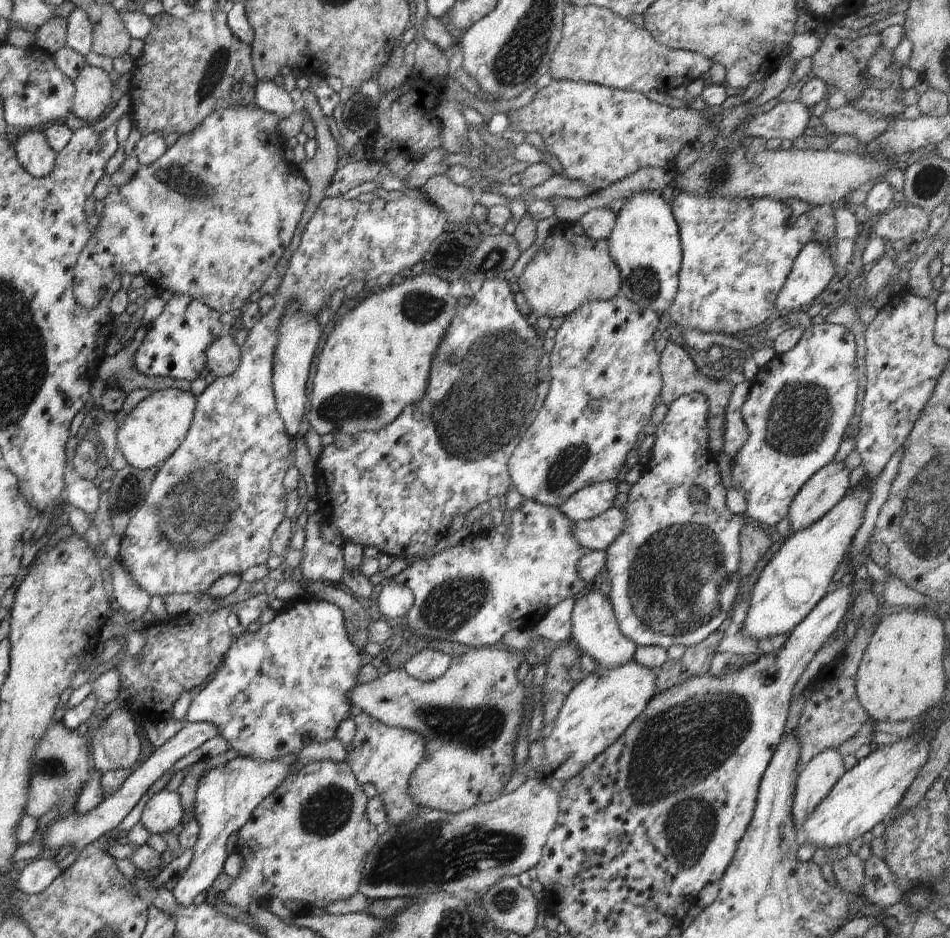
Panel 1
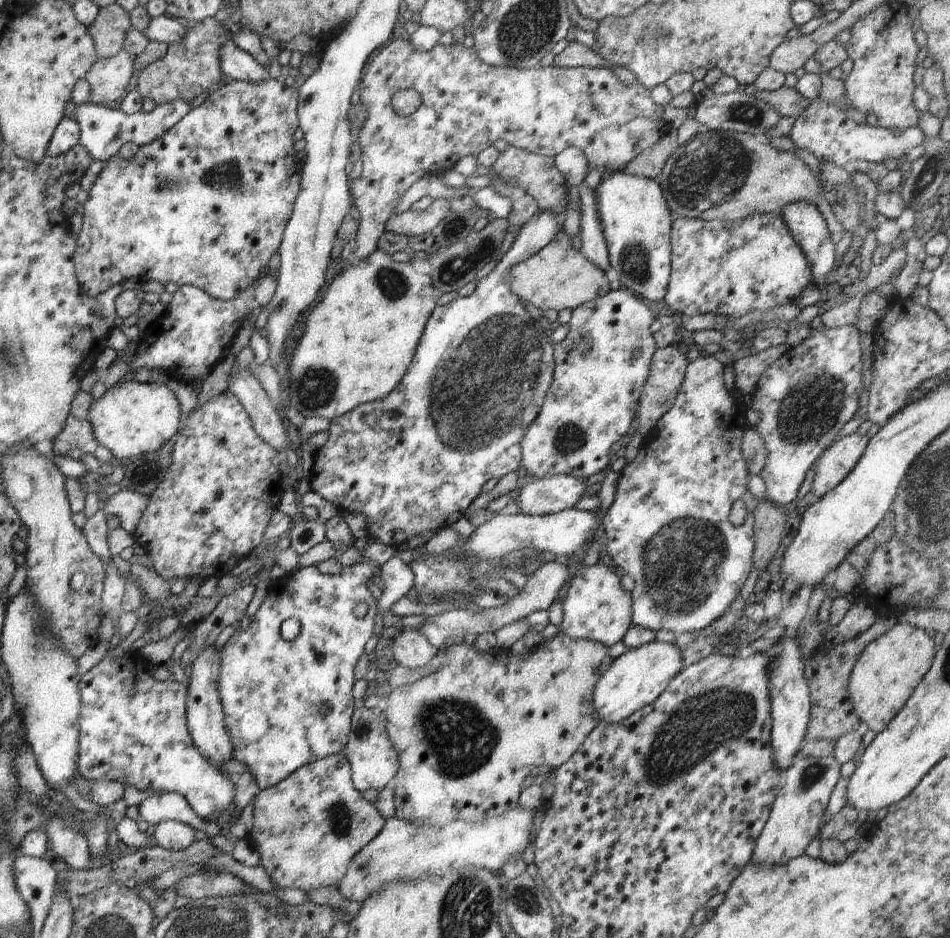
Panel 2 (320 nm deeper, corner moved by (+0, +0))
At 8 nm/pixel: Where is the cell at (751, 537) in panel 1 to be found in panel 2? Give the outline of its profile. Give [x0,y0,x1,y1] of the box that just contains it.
[753,500,786,570]

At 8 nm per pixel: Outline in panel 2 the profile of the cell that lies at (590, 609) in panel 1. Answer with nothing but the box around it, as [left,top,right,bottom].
[559,562,633,648]

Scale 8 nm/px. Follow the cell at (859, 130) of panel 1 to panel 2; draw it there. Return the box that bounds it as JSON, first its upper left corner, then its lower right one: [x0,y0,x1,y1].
[753,86,812,118]

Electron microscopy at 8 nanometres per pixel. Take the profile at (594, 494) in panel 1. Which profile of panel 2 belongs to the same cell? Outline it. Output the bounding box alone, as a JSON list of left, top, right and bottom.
[518,474,595,515]

